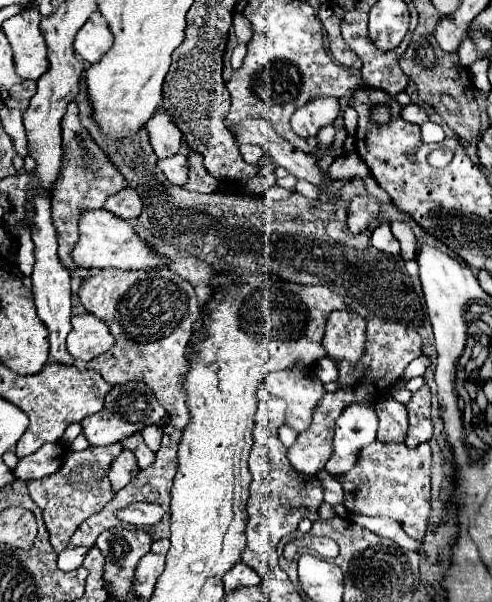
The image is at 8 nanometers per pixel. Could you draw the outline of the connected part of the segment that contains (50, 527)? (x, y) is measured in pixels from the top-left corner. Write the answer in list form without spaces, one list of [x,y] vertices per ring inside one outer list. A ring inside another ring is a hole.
[[[121,443],[105,445],[105,447],[87,447],[85,451],[69,451],[65,455],[65,463],[61,463],[61,471],[57,475],[49,475],[45,479],[27,481],[31,499],[43,509],[45,527],[51,535],[51,545],[57,553],[65,549],[69,537],[77,531],[77,527],[91,515],[99,513],[111,499],[111,483],[107,479],[107,471],[111,461],[123,451]]]

